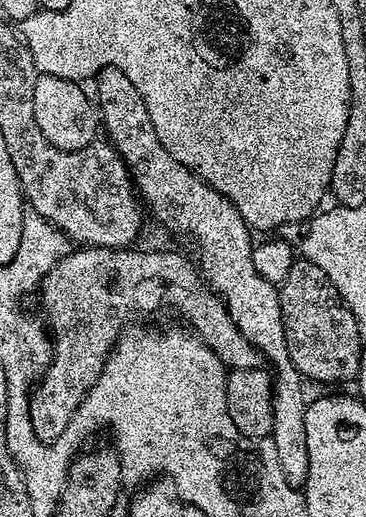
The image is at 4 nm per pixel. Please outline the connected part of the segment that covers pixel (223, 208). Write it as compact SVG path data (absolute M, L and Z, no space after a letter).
M107 66L99 71L93 85L99 93L97 110L101 115L101 126L106 137L115 148L115 153L123 157L127 171L142 205L164 226L175 229L179 234L188 234L199 249L197 269L204 282L222 298L227 305L233 324L245 336L245 340L258 350L264 359L275 365L273 369L273 420L269 435L270 445L275 447L275 462L281 464L281 472L287 485L303 488L307 484L309 452L305 448L305 412L308 395L303 395L305 379L289 356L289 348L283 331L283 317L279 307L279 286L265 280L253 268L253 231L241 220L237 208L221 196L207 182L203 182L185 164L173 160L165 152L165 144L157 140L153 132L153 120L145 109L141 92L133 88L129 76L116 66Z

